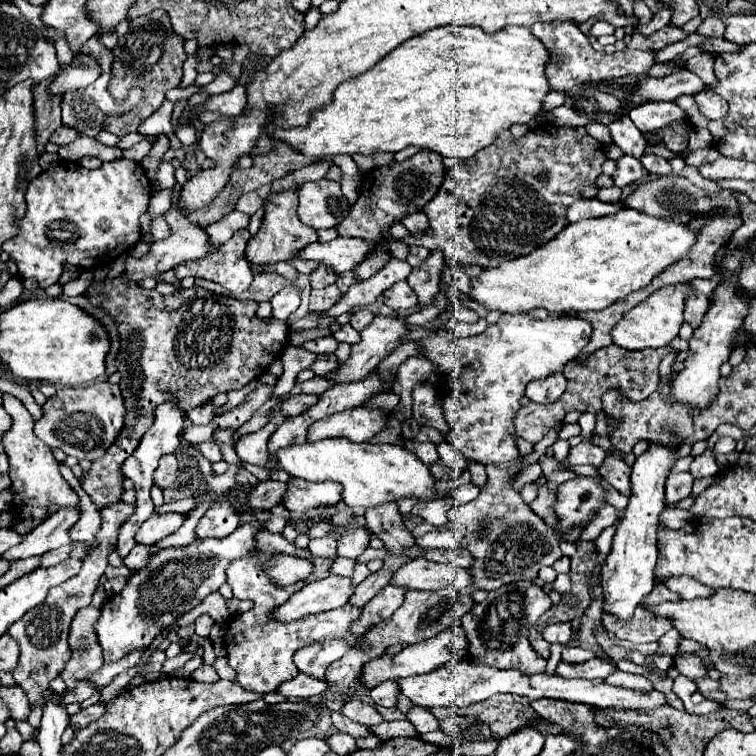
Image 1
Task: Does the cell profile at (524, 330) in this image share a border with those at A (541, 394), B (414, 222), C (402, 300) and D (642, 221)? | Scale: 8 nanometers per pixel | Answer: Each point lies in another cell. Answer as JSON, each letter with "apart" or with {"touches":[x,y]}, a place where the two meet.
{"A":{"touches":[541,379]},"B":"apart","C":"apart","D":{"touches":[516,312]}}

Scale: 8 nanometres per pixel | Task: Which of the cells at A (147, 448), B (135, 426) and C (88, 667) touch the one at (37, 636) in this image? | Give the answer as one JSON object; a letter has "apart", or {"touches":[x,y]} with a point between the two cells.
{"A":{"touches":[122,524]},"B":{"touches":[109,505]},"C":{"touches":[68,636]}}

